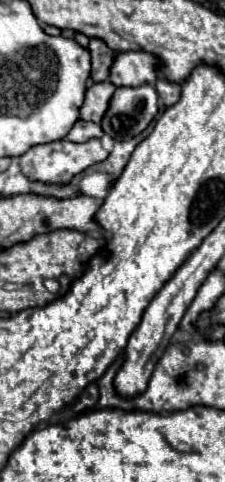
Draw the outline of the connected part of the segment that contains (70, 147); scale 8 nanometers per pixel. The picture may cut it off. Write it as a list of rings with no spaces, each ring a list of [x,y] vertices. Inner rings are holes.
[[[89,139],[85,143],[71,143],[71,141],[53,141],[47,145],[37,145],[33,149],[29,149],[25,155],[21,155],[19,167],[21,171],[35,181],[43,181],[43,183],[69,183],[77,173],[85,171],[87,167],[91,167],[97,161],[103,161],[109,153],[101,147],[99,139]]]

